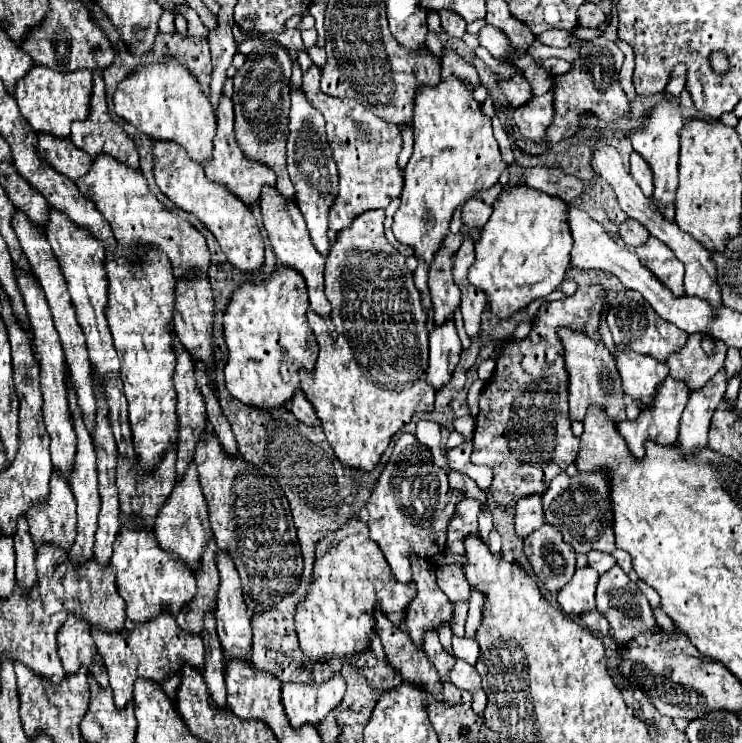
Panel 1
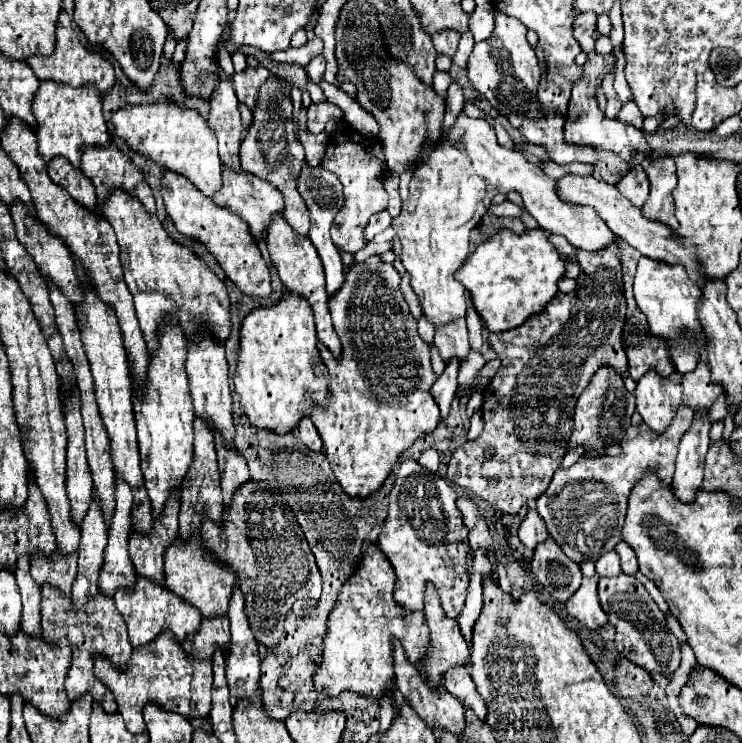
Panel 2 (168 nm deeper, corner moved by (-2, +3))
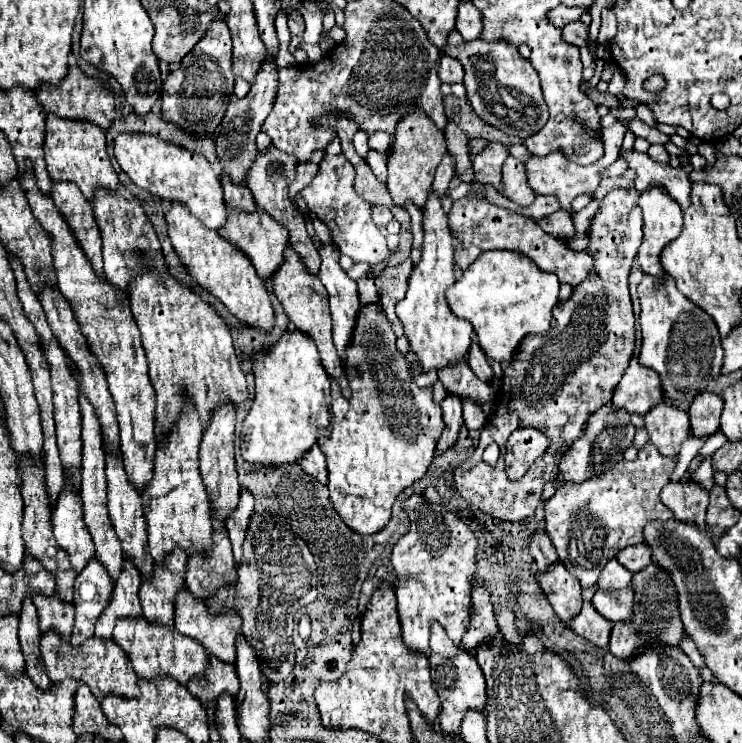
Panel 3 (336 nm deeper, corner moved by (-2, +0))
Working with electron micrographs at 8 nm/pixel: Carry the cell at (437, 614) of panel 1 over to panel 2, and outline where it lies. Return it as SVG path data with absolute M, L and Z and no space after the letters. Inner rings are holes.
M428 585L426 589L426 597L424 597L424 615L426 615L426 623L430 627L430 647L428 647L428 661L424 661L422 671L426 675L426 681L432 689L442 687L444 675L454 669L454 667L464 667L468 663L470 657L470 647L468 641L460 635L458 629L458 621L444 617L444 611L440 609L440 597L436 597L436 591L432 589L432 585Z

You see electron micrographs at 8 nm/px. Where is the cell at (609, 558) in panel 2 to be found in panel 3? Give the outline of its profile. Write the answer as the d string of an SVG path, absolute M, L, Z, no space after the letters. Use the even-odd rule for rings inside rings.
M614 558L602 568L600 578L598 578L598 588L620 590L620 588L626 588L630 584L630 580L632 580L632 574Z

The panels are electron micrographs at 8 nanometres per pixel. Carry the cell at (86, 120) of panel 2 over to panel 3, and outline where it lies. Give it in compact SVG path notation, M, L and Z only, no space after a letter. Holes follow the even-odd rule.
M48 114L46 138L44 138L44 160L52 180L74 182L88 200L92 200L96 188L116 190L118 176L106 152L106 132L88 120L68 120L56 114Z

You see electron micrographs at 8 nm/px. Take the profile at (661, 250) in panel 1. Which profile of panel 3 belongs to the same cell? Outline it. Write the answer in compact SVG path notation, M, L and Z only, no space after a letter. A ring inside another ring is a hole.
M644 276L638 284L642 348L640 364L656 370L662 378L664 396L674 402L692 402L700 392L718 378L724 358L716 322L696 304L692 304L674 284L672 276Z

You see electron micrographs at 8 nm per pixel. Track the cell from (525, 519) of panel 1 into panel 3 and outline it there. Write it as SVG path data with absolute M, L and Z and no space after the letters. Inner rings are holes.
M538 530L532 534L532 538L528 542L528 550L538 564L538 570L546 570L548 564L556 562L556 558L558 558L556 550L554 550L554 546L552 546L552 542L544 530Z

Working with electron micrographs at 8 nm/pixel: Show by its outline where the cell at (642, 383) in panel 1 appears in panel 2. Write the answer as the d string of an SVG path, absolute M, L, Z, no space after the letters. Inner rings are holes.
M646 373L636 387L636 409L652 431L664 433L682 405L680 397L682 387L678 383L672 379L664 381L656 373Z

